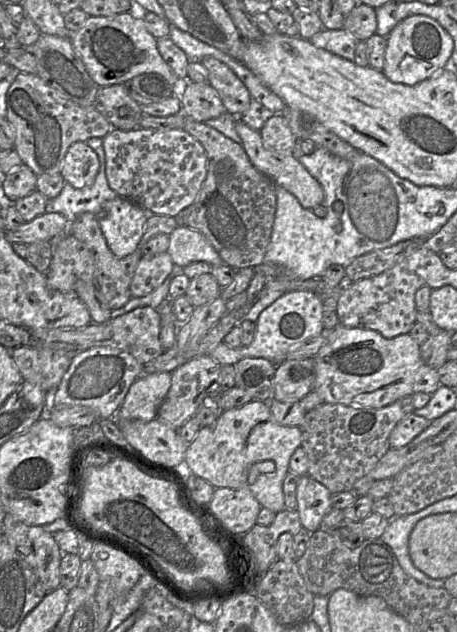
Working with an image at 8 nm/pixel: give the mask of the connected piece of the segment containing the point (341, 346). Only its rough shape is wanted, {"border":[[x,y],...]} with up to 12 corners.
{"border":[[338,323],[314,358],[324,403],[378,409],[441,385],[410,334]]}

